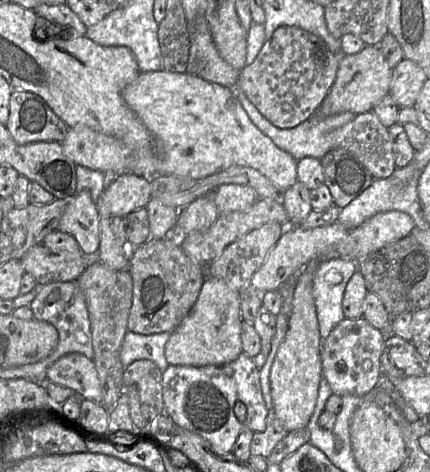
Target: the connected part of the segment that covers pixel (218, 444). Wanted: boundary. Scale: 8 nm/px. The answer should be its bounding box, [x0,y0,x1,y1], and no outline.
[162,352,268,455]

